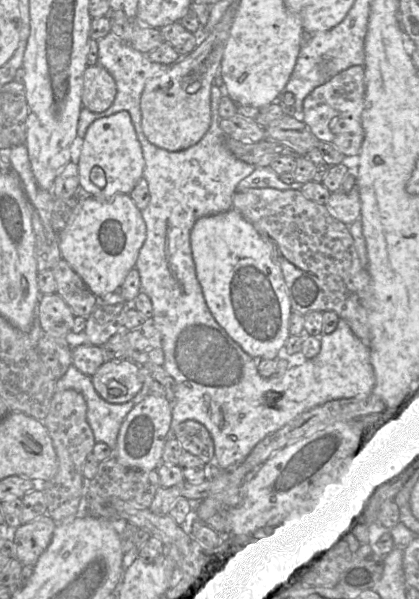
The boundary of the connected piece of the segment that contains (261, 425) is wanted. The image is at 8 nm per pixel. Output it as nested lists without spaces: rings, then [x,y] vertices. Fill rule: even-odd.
[[[113,32],[108,33],[105,37],[98,40],[98,64],[104,67],[114,78],[117,93],[114,99],[113,104],[104,112],[102,113],[93,113],[86,108],[82,108],[79,115],[78,126],[77,126],[77,136],[80,138],[84,138],[87,129],[89,126],[97,119],[102,117],[109,117],[117,112],[120,111],[127,111],[130,114],[133,126],[135,128],[138,140],[141,144],[143,157],[145,160],[145,167],[143,171],[143,178],[148,183],[149,193],[150,193],[150,201],[146,208],[144,208],[141,213],[143,220],[146,224],[146,239],[144,244],[142,245],[135,268],[139,272],[140,276],[140,285],[141,285],[141,292],[145,293],[151,300],[152,308],[153,308],[153,316],[152,321],[156,328],[161,333],[162,337],[162,347],[164,352],[164,364],[163,368],[168,374],[171,376],[177,383],[177,392],[176,392],[176,399],[175,402],[172,404],[172,424],[171,424],[171,432],[174,436],[174,431],[177,426],[185,421],[195,421],[198,422],[207,428],[213,437],[214,446],[215,446],[215,456],[216,456],[216,466],[213,465],[206,465],[206,477],[208,480],[212,480],[218,476],[218,474],[225,473],[226,471],[232,471],[238,468],[247,457],[251,454],[253,449],[265,438],[268,436],[276,433],[277,431],[285,428],[292,422],[299,419],[305,413],[308,413],[316,408],[322,407],[327,403],[335,400],[343,400],[343,399],[357,399],[357,400],[366,400],[373,394],[373,389],[376,383],[374,369],[370,362],[370,351],[367,345],[365,345],[359,338],[357,338],[352,330],[350,329],[349,325],[344,319],[340,319],[337,325],[337,328],[331,334],[323,334],[320,337],[321,341],[321,351],[320,353],[313,359],[307,360],[307,362],[298,367],[290,368],[282,377],[272,376],[269,379],[265,379],[260,376],[257,368],[258,360],[249,356],[243,349],[226,333],[226,331],[218,324],[218,322],[214,319],[213,315],[211,314],[206,301],[204,299],[204,295],[202,293],[201,286],[198,282],[196,276],[196,269],[194,260],[192,257],[192,250],[190,246],[190,232],[195,224],[195,222],[204,216],[219,214],[225,211],[232,209],[232,199],[235,192],[244,192],[248,189],[253,188],[274,188],[278,190],[287,190],[287,184],[282,182],[280,176],[271,168],[271,166],[255,166],[244,161],[237,159],[225,146],[225,133],[219,126],[220,116],[218,118],[213,117],[213,113],[211,113],[211,123],[210,127],[205,133],[205,135],[201,138],[201,140],[196,143],[195,145],[181,150],[177,152],[170,152],[165,149],[158,148],[151,144],[142,131],[141,126],[141,110],[140,110],[140,100],[141,95],[144,90],[146,83],[154,77],[162,75],[166,73],[171,65],[164,65],[160,63],[155,63],[150,61],[146,55],[140,53],[139,51],[132,48],[129,43],[124,42],[121,38],[116,36]]]

